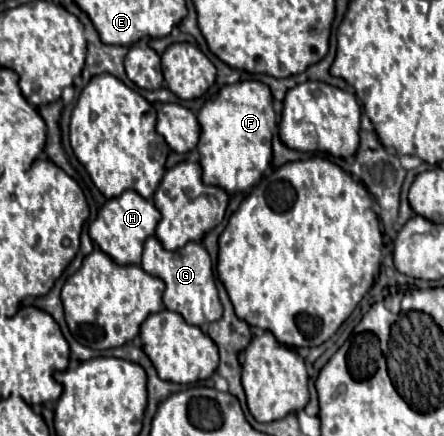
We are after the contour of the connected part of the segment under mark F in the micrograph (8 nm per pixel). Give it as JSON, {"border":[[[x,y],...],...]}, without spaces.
{"border":[[[253,79],[239,81],[239,83],[233,83],[233,85],[225,85],[225,87],[221,87],[221,91],[215,99],[205,101],[197,119],[199,119],[199,125],[201,125],[201,137],[199,137],[197,151],[201,155],[199,163],[201,163],[201,169],[203,169],[201,177],[203,177],[205,185],[217,185],[217,187],[225,189],[227,193],[237,191],[237,189],[243,191],[243,189],[253,187],[261,179],[265,167],[271,161],[271,139],[273,139],[273,133],[277,129],[271,89],[265,83],[253,81]]]}

